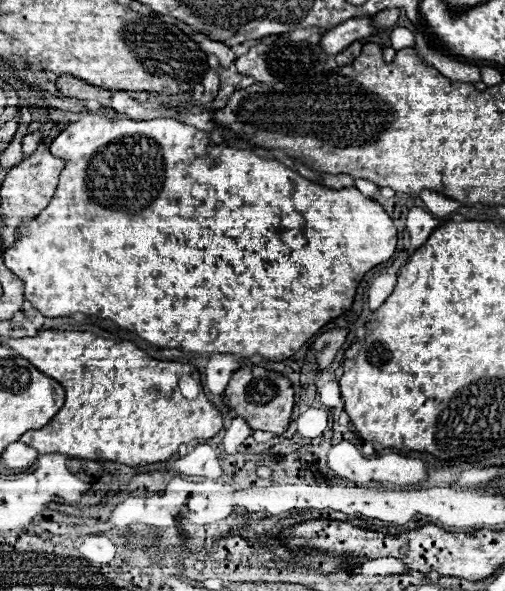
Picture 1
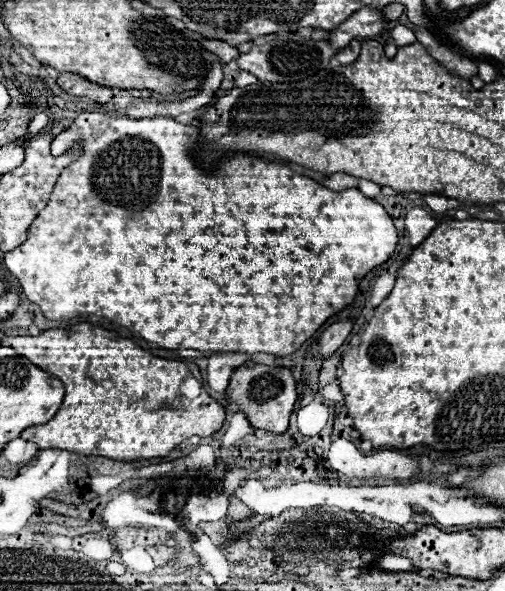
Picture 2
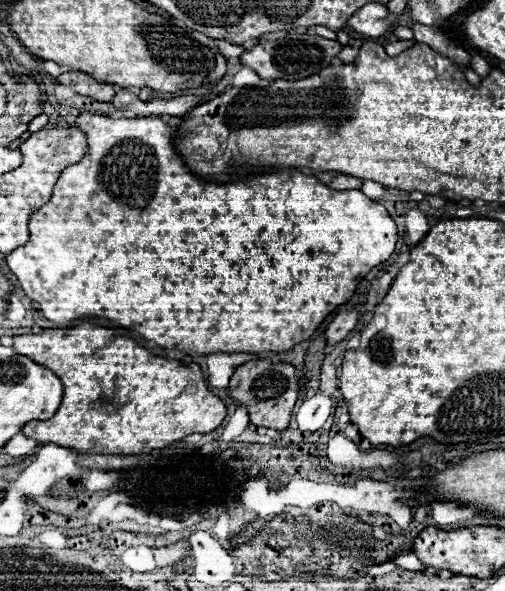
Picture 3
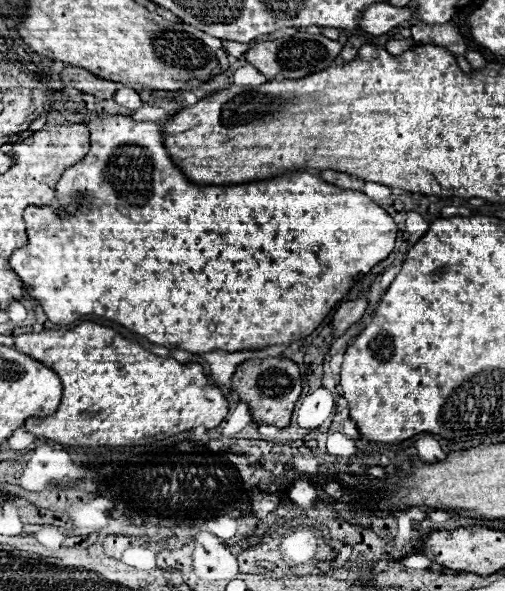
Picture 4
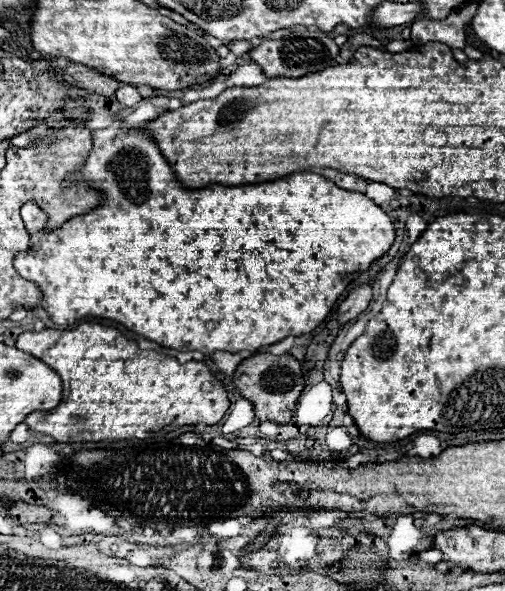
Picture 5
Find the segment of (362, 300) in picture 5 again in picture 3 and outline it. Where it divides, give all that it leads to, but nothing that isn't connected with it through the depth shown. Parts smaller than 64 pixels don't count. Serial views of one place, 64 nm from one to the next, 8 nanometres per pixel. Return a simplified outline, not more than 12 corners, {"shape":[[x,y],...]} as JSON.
{"shape":[[360,306],[338,312],[326,330],[334,346],[348,336],[360,318]]}

